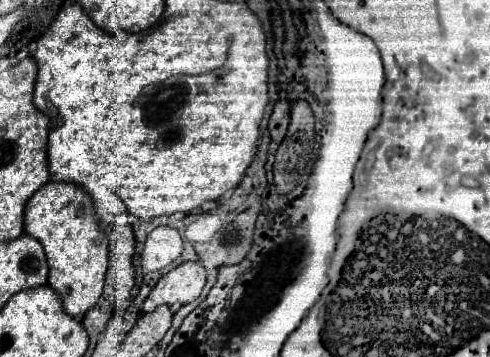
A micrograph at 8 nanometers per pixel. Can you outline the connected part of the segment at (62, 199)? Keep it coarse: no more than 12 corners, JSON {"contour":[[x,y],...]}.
{"contour":[[49,181],[25,233],[49,285],[81,317],[101,297],[109,235],[91,195]]}

